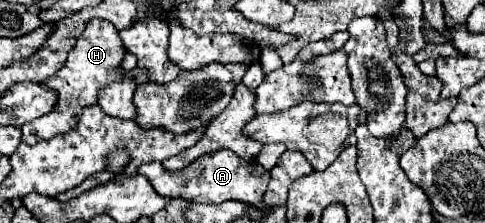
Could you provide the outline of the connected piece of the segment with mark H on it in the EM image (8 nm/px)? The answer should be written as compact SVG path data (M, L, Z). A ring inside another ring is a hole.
M91 19L85 25L83 35L75 41L73 49L67 55L67 61L63 63L63 67L47 77L41 85L47 89L53 89L57 93L57 103L53 107L51 113L47 113L45 117L39 117L27 125L21 127L23 131L23 141L25 143L37 143L37 141L45 141L51 139L59 133L67 133L71 131L71 127L75 127L75 123L79 121L79 111L83 111L83 107L97 103L97 93L99 87L121 79L123 75L119 73L119 63L123 59L123 51L121 51L121 37L119 31L103 19Z

